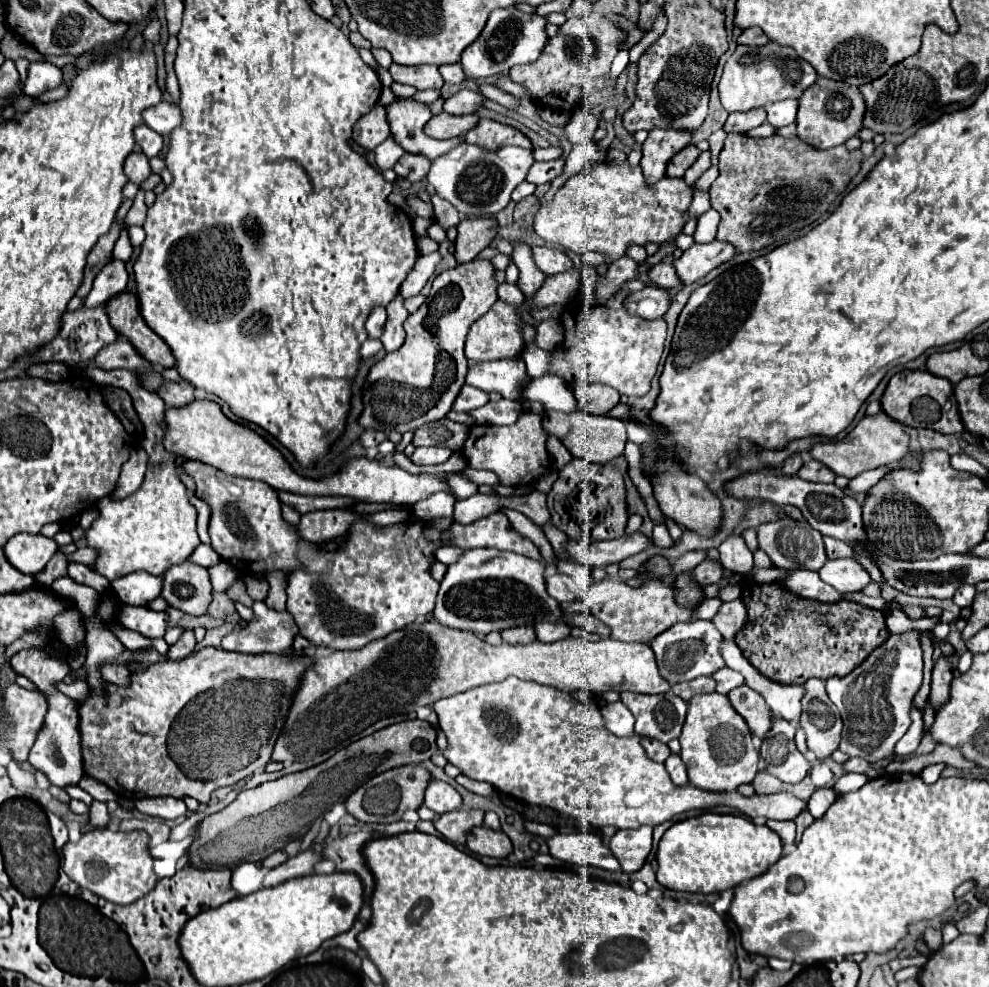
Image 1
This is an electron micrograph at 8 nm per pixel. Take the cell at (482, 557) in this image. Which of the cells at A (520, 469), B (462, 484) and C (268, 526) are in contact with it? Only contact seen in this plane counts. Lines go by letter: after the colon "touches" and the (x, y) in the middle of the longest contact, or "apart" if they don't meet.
A: apart
B: apart
C: touches (503, 550)

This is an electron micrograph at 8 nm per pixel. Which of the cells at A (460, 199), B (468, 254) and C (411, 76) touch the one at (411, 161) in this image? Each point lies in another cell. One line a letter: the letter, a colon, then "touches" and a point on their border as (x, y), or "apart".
A: touches (429, 168)
B: apart
C: apart

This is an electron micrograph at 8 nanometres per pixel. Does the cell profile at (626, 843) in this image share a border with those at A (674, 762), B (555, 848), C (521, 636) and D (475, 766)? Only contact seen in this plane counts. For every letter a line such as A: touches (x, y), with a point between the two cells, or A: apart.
A: apart
B: touches (613, 855)
C: apart
D: touches (636, 828)

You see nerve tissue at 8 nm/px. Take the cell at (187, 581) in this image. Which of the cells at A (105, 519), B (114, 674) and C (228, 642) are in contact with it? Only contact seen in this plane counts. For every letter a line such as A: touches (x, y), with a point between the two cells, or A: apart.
A: touches (173, 564)
B: apart
C: apart

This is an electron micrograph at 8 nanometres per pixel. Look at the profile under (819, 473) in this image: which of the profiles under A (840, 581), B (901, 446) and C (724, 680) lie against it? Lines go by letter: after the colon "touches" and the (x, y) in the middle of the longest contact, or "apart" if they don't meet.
A: apart
B: touches (823, 464)
C: apart

